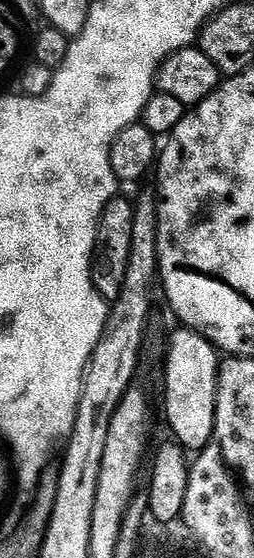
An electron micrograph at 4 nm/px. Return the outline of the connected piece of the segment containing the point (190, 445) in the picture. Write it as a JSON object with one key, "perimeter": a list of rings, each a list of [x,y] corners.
{"perimeter":[[[179,327],[172,335],[167,349],[167,402],[163,409],[167,412],[170,436],[188,451],[205,448],[215,430],[220,364],[220,350],[197,331]]]}

